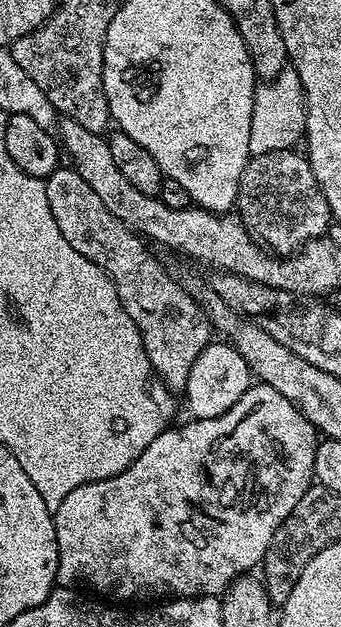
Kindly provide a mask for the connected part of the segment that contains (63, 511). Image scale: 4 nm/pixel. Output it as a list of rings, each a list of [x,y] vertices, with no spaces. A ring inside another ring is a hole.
[[[262,383],[252,384],[251,388],[225,411],[225,415],[217,415],[217,419],[194,419],[188,420],[188,425],[180,429],[169,427],[145,451],[139,454],[139,458],[125,471],[113,475],[109,479],[101,479],[93,483],[85,483],[77,487],[77,491],[69,491],[65,499],[53,510],[55,518],[55,534],[57,535],[57,547],[59,548],[59,562],[57,563],[56,582],[63,587],[74,586],[74,581],[80,581],[107,597],[116,597],[116,602],[131,603],[136,597],[143,601],[146,597],[155,597],[158,593],[171,593],[172,598],[182,599],[184,597],[219,597],[225,593],[229,586],[239,577],[250,574],[251,569],[260,564],[269,547],[269,539],[273,539],[273,531],[281,527],[285,515],[297,507],[301,495],[313,484],[315,472],[313,471],[313,455],[315,448],[321,440],[320,434],[314,425],[305,419],[305,415],[281,391],[273,391],[273,387]]]

